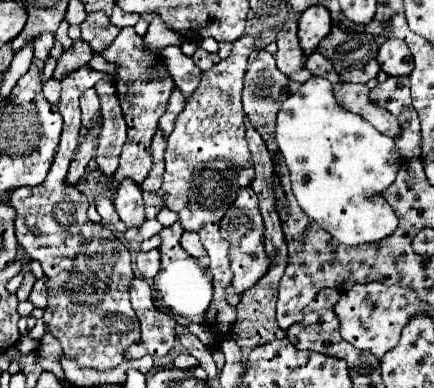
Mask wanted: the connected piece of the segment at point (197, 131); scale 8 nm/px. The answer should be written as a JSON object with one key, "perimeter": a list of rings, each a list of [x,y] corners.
{"perimeter":[[[244,35],[244,39],[238,39],[232,43],[231,55],[216,64],[210,71],[204,71],[200,77],[198,89],[186,99],[184,111],[176,117],[174,131],[168,137],[168,149],[166,149],[166,171],[164,171],[164,183],[158,191],[158,197],[164,201],[168,209],[178,213],[180,225],[184,231],[194,231],[200,235],[200,241],[210,257],[210,271],[214,277],[214,291],[218,295],[226,291],[232,283],[232,271],[228,267],[228,241],[220,237],[218,223],[224,215],[224,211],[230,207],[232,199],[236,197],[236,191],[240,185],[250,185],[254,179],[254,163],[248,151],[248,143],[244,137],[244,111],[242,106],[242,93],[244,77],[247,70],[248,53],[250,45],[254,47],[254,39]]]}

